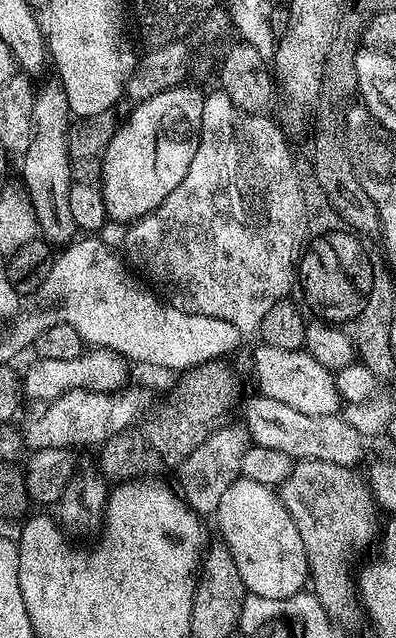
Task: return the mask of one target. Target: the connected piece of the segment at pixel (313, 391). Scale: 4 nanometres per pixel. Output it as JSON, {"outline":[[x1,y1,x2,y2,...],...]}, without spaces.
{"outline":[[257,344,252,353,252,373,256,376,256,385,263,396,278,399,278,403,286,403,286,407,294,407,304,415,335,416,342,405,337,391,335,374,316,361,306,350,282,351,282,347,270,347]]}

